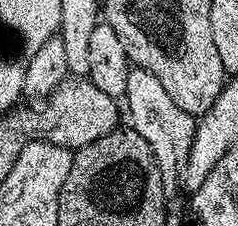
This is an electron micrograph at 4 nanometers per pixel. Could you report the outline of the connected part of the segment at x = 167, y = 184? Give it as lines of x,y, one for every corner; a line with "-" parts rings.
133,66
129,70
126,93
123,98
128,102
127,118
128,115
132,118
131,130
146,137
160,166
165,192
172,193
172,190
178,187
178,172
188,160
188,154
196,136
197,120
190,113
178,109
178,105
174,105
174,101
170,101
170,93
166,93
166,89
162,89
162,81
158,81
158,77
154,77
154,73
141,67

